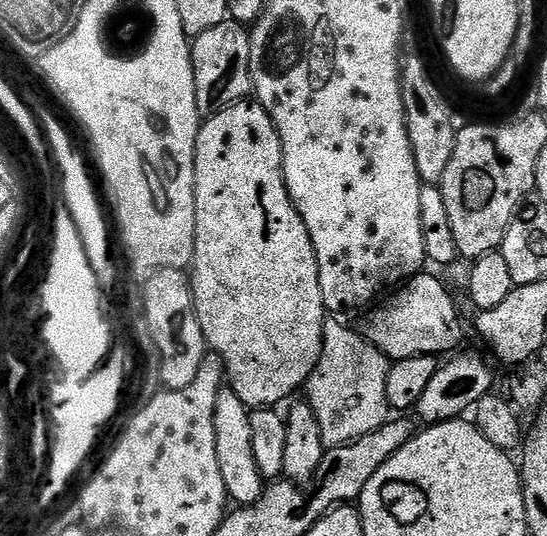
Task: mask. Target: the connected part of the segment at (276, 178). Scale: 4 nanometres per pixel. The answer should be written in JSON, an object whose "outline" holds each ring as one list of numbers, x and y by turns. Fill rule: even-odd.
{"outline":[[243,99,201,122,194,148,194,194,196,195,196,239,194,240,194,259,188,276,190,290,194,293,194,310,206,344,221,361,228,388,236,391,236,395,240,395,240,399,245,405,249,405,251,410,281,406,280,403,285,397,293,398,295,396,293,393,297,389,299,392,305,386,320,359,328,310,324,303,324,295,320,295,320,271,314,244,308,235,308,227,304,227,304,219,300,219,292,203,282,174,280,135,274,130,272,119,262,105,250,99]]}

